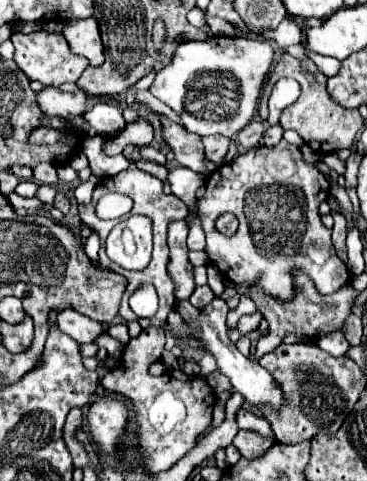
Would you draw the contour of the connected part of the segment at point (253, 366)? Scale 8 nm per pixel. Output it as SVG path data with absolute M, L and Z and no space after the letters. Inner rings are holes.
M214 298L208 306L202 308L200 320L196 320L196 322L186 322L188 334L194 336L194 328L200 326L200 330L202 330L200 346L214 354L214 358L216 358L216 362L218 362L218 370L220 370L224 376L230 378L234 390L244 396L246 404L250 404L252 408L256 408L256 406L268 406L268 408L272 408L274 412L280 412L282 406L284 406L284 392L282 392L282 388L278 386L278 382L274 380L274 376L272 376L266 368L262 368L256 360L250 360L250 358L246 358L246 356L242 356L242 354L238 352L238 348L230 342L228 332L226 332L226 330L228 330L228 328L226 328L226 314L228 314L226 302L224 302L222 298Z

